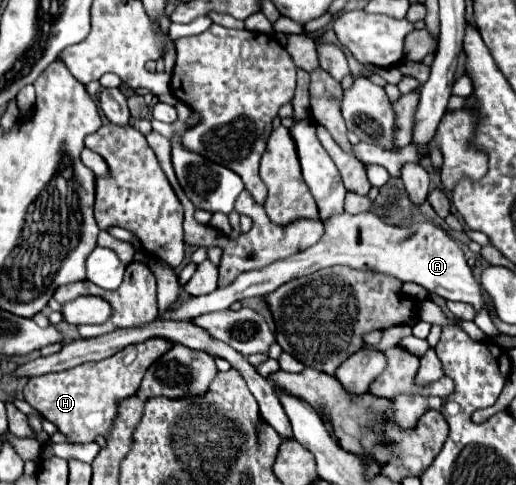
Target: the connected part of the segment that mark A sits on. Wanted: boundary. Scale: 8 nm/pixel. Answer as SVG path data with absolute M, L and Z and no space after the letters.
M343 211L343 213L337 213L335 217L329 217L327 221L323 221L323 227L325 227L323 237L319 239L319 243L311 245L309 249L305 249L297 255L285 257L281 261L275 261L273 265L269 265L265 269L245 271L231 285L215 289L209 295L193 297L191 301L181 305L179 309L167 311L165 317L177 319L177 321L187 321L187 319L193 319L203 313L221 311L239 299L261 297L263 293L269 293L295 277L311 275L319 269L331 267L331 265L347 265L353 269L367 269L367 271L373 271L379 275L391 275L403 283L413 281L413 283L419 283L421 287L425 287L429 293L435 293L447 301L471 303L475 307L475 311L479 311L481 307L493 309L493 303L485 301L481 285L477 283L477 279L473 279L473 273L471 273L467 259L465 259L463 251L459 249L459 245L441 227L437 227L429 221L413 223L409 227L395 227L395 225L383 223L381 217L375 215L373 211L359 213L359 215L351 215L351 213Z

